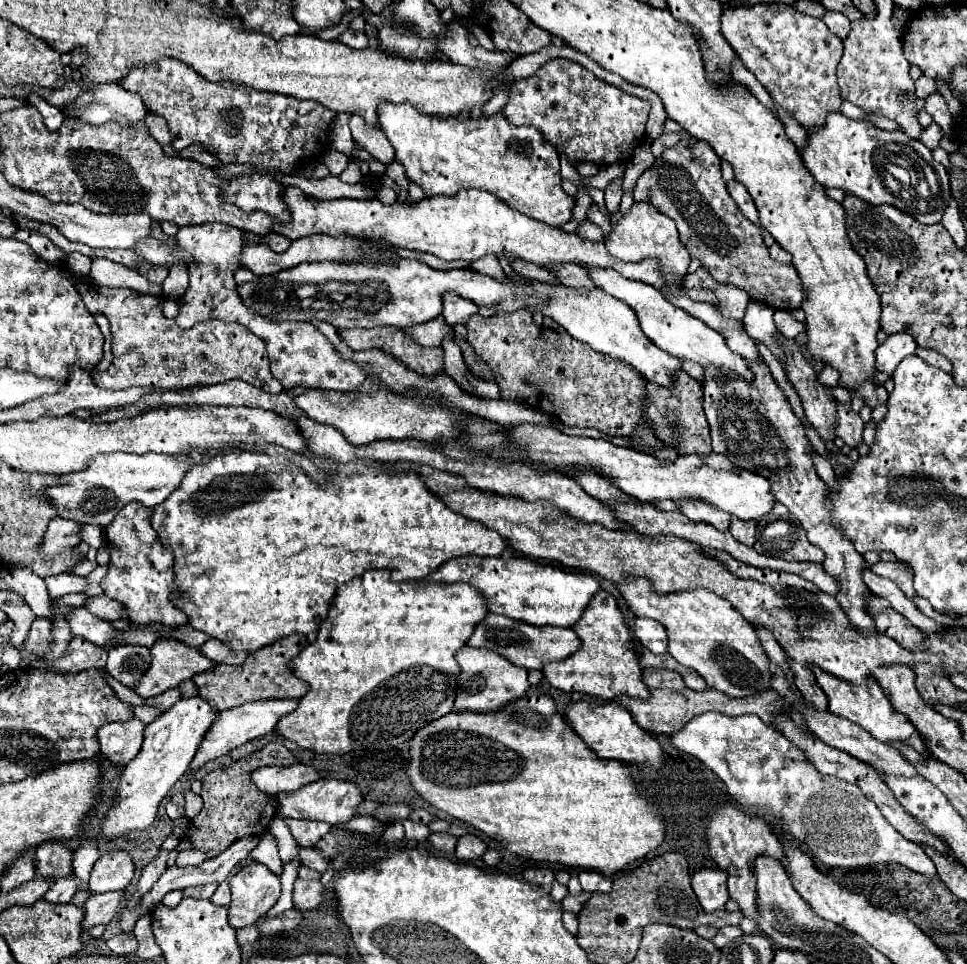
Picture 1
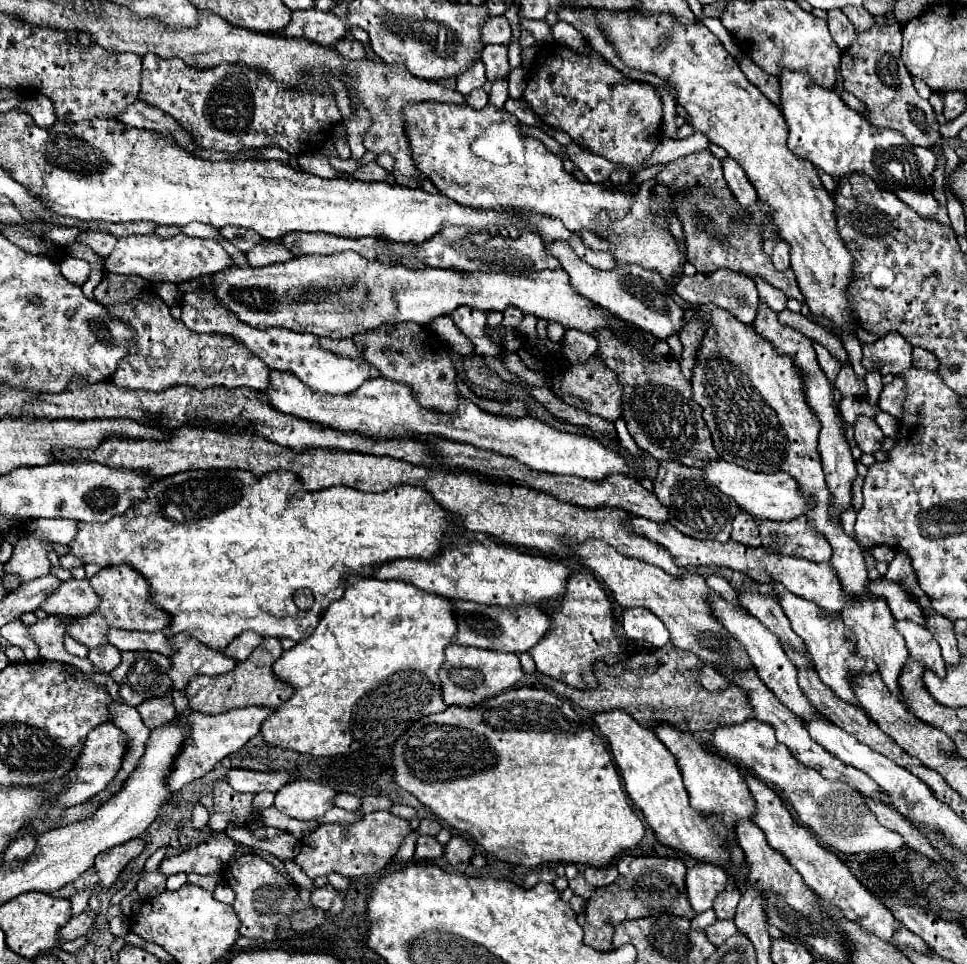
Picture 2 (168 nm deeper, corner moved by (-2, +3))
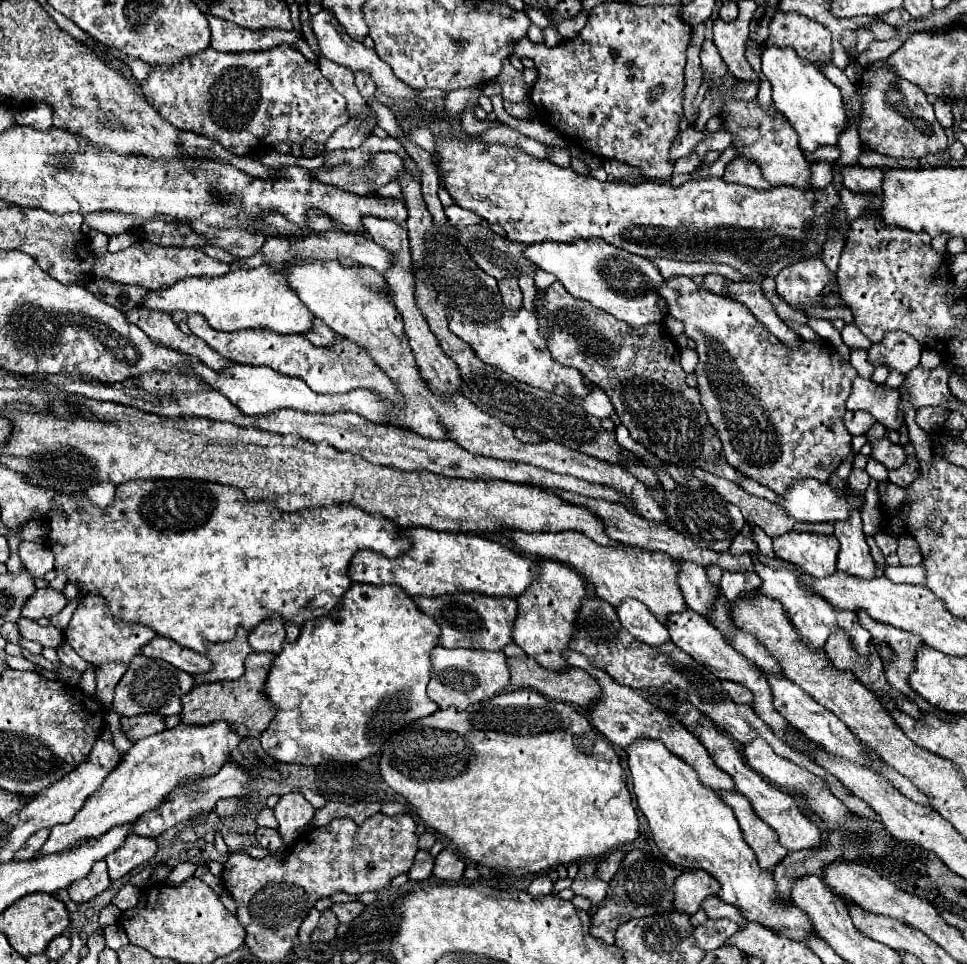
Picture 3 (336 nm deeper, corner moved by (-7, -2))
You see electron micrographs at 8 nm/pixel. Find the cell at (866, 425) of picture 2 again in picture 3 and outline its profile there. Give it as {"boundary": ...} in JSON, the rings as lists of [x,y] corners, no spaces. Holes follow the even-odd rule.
{"boundary":[[[888,439],[874,441],[872,447],[874,447],[872,457],[874,457],[876,461],[880,461],[886,469],[898,469],[898,467],[902,467],[902,465],[906,463],[906,459],[908,459],[906,453],[904,453],[904,449],[902,449],[900,445],[890,443]]]}

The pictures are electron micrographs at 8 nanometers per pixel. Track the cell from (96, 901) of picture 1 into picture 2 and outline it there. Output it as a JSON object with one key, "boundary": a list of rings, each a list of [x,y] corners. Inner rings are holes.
{"boundary":[[[83,910],[79,916],[73,916],[65,926],[63,930],[59,932],[61,934],[61,940],[63,942],[69,942],[69,940],[75,940],[77,936],[83,936],[89,932],[89,928],[95,924],[95,914],[89,914],[89,910]]]}

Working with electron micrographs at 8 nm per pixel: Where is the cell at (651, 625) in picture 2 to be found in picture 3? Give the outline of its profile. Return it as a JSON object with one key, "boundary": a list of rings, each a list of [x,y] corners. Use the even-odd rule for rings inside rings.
{"boundary":[[[624,599],[616,607],[616,611],[618,611],[620,623],[646,645],[662,645],[670,639],[668,629],[664,629],[664,625],[648,611],[644,603],[636,599]]]}

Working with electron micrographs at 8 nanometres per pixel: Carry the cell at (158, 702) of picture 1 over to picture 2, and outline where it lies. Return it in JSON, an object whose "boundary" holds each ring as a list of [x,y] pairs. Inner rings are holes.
{"boundary":[[[159,696],[159,698],[145,700],[143,704],[137,706],[137,710],[139,710],[139,714],[141,714],[147,728],[161,726],[165,722],[171,722],[177,716],[171,696]]]}

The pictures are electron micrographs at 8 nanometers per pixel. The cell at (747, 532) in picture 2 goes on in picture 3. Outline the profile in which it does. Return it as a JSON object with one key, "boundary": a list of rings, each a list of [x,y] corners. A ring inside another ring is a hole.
{"boundary":[[[744,525],[742,531],[736,535],[736,539],[732,541],[730,549],[732,555],[740,555],[740,553],[754,553],[756,551],[756,543],[752,541],[752,529],[750,525]]]}

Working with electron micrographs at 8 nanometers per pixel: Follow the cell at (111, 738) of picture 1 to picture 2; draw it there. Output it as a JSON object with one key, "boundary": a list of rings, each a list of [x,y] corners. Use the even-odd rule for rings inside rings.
{"boundary":[[[113,722],[93,728],[89,732],[85,744],[83,744],[83,750],[81,750],[81,756],[79,756],[79,760],[75,764],[75,770],[69,772],[69,776],[67,776],[65,792],[59,794],[59,806],[69,808],[69,806],[75,806],[75,804],[83,804],[91,796],[101,792],[115,778],[115,774],[119,772],[127,748],[129,748],[129,738]]]}

